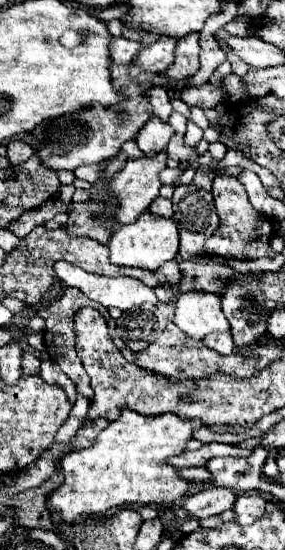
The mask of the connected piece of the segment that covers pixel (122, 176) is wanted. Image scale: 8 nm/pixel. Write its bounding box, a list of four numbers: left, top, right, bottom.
[109,152,167,224]

